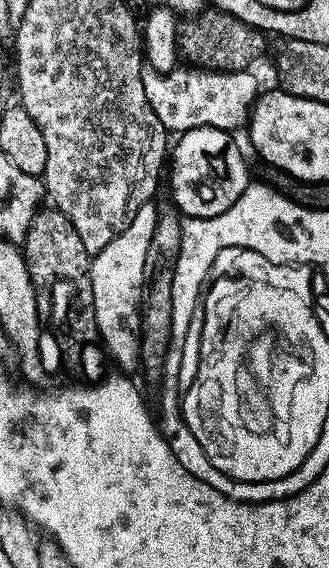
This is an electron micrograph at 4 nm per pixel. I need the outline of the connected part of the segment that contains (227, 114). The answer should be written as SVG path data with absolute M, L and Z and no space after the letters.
M175 67L170 73L143 72L144 91L156 119L174 135L187 133L189 129L216 127L227 131L238 131L247 124L250 110L260 96L258 81L253 72L219 73L201 67Z

